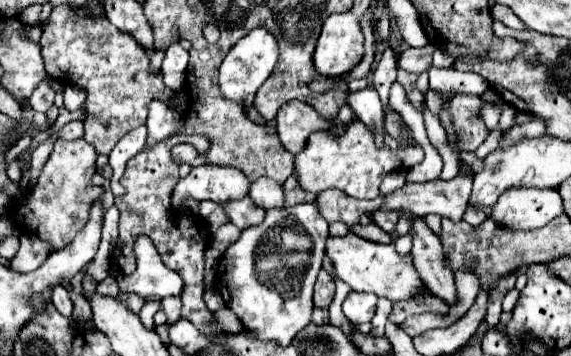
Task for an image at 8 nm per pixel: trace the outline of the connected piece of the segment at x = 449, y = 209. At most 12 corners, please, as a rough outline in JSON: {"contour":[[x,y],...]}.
{"contour":[[473,169],[443,181],[405,183],[385,195],[383,209],[409,205],[461,221],[469,205]]}

